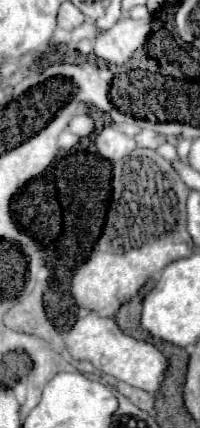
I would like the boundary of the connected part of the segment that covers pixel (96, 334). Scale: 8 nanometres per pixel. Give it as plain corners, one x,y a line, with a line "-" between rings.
88,313
78,319
72,329
64,335
64,345
72,359
90,361
98,371
112,375
118,381
124,381
132,387
138,387
148,393
156,393
166,371
166,357
152,345
144,341
136,341
120,331
120,327
112,319
98,317
96,313

